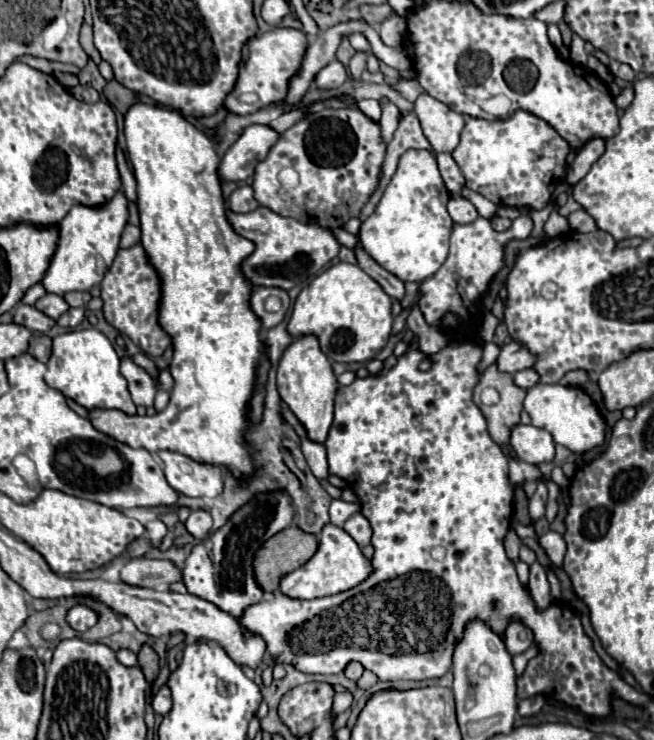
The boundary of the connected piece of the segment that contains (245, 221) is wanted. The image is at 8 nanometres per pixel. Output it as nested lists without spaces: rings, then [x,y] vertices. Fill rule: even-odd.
[[[258,207],[250,213],[234,213],[228,209],[226,217],[238,235],[254,243],[252,255],[248,255],[240,265],[242,275],[252,285],[280,287],[288,291],[304,283],[306,279],[314,277],[340,251],[340,243],[334,239],[334,235],[328,229],[322,229],[312,223],[300,223],[290,217],[282,217],[270,211],[268,207]]]

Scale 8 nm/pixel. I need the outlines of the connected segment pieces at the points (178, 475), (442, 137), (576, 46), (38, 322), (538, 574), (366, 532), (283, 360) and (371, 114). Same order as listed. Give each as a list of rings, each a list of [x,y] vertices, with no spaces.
[[[158,451],[166,481],[188,497],[218,497],[224,489],[222,469],[212,463],[194,461],[182,453]]]
[[[422,93],[416,99],[414,113],[420,119],[424,135],[428,137],[436,153],[450,153],[456,149],[460,131],[464,127],[464,117],[460,113],[452,111],[428,93]]]
[[[576,35],[572,39],[572,43],[570,43],[570,59],[574,63],[580,63],[580,65],[586,65],[586,59],[588,59],[588,55],[584,51],[584,41],[580,37],[576,37]]]
[[[20,303],[20,305],[14,307],[14,311],[12,311],[12,323],[24,325],[24,327],[28,327],[32,331],[40,331],[40,333],[46,333],[54,325],[54,321],[50,317],[42,315],[36,307],[24,305],[24,303]]]
[[[538,561],[530,565],[528,589],[530,589],[530,595],[532,595],[534,603],[536,603],[540,609],[546,609],[546,607],[552,603],[552,597],[550,597],[550,583],[548,583],[548,579],[546,579],[544,567],[542,567]]]
[[[354,513],[354,515],[344,523],[344,531],[346,531],[360,547],[366,547],[366,545],[370,543],[372,529],[370,529],[368,519],[366,519],[362,513]]]
[[[302,335],[296,337],[286,351],[282,353],[278,361],[276,371],[276,385],[280,397],[288,403],[288,407],[294,411],[294,415],[300,419],[300,423],[306,427],[308,437],[316,443],[324,443],[328,429],[332,425],[332,411],[334,411],[334,395],[338,389],[336,375],[332,371],[332,365],[328,357],[322,353],[320,343],[314,335]]]
[[[360,101],[358,109],[374,123],[380,121],[380,103],[378,101]]]

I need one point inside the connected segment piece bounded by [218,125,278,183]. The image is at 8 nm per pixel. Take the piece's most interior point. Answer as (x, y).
(238, 163)

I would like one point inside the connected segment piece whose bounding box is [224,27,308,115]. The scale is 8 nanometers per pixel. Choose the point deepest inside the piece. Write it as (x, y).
(270, 60)

